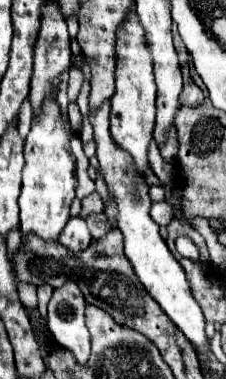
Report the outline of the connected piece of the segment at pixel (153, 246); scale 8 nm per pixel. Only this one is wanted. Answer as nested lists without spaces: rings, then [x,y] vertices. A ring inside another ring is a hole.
[[[104,102],[102,108],[96,114],[90,114],[92,126],[94,126],[94,140],[96,140],[96,156],[100,162],[100,172],[108,184],[108,192],[114,194],[118,202],[118,228],[124,234],[124,252],[128,260],[134,266],[134,272],[138,280],[144,284],[148,294],[160,304],[160,308],[166,312],[166,316],[174,322],[174,326],[192,342],[192,346],[202,354],[208,356],[210,352],[210,338],[204,332],[206,318],[198,302],[194,302],[194,296],[190,292],[186,274],[182,266],[176,262],[172,252],[168,250],[164,238],[158,232],[158,224],[150,218],[150,196],[148,196],[148,184],[142,182],[138,174],[134,174],[134,162],[130,162],[130,154],[122,154],[118,146],[114,146],[114,140],[108,132],[108,114],[110,114],[110,102]]]

